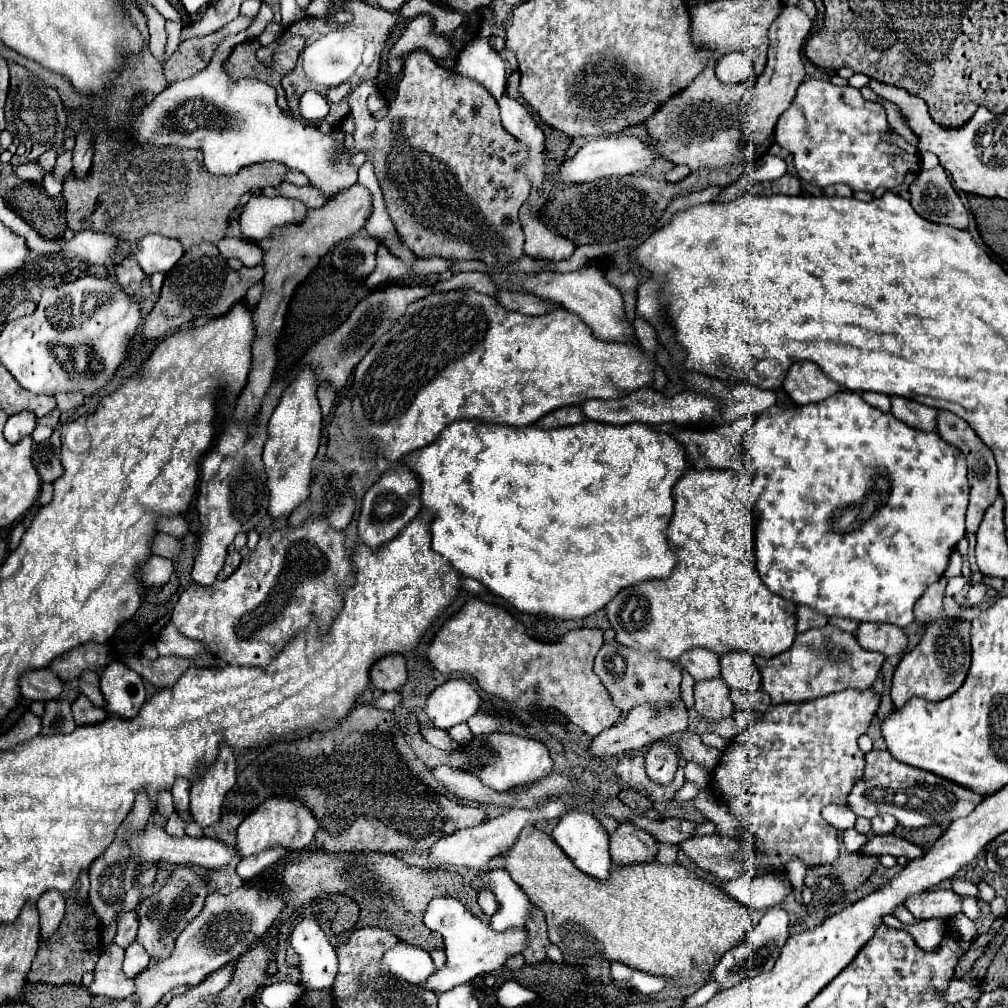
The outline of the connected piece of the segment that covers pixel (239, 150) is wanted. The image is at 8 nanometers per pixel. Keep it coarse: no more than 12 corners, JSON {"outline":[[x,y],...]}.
{"outline":[[223,38],[199,74],[135,118],[139,144],[199,148],[211,174],[275,160],[329,200],[357,182],[349,146],[233,82]]}

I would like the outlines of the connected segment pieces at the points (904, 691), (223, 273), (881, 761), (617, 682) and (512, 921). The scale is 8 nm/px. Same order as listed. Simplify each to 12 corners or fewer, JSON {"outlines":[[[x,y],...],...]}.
{"outlines":[[[945,578],[915,604],[919,644],[891,698],[951,696],[971,664],[971,622],[943,610]],[[213,244],[189,248],[145,318],[145,340],[217,318],[263,280]],[[865,754],[847,806],[905,828],[947,828],[983,798],[965,786]],[[605,642],[595,674],[621,710],[681,698],[681,670]],[[505,870],[479,872],[491,890],[495,932],[527,930],[533,904]]]}

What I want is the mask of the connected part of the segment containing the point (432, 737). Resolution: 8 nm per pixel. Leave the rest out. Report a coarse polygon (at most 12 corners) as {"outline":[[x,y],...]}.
{"outline":[[421,726],[431,746],[453,752],[459,744],[449,738],[449,732],[435,726]]}

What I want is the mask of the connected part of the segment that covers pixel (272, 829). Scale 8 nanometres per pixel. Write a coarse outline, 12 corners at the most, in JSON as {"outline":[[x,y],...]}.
{"outline":[[267,798],[237,828],[243,856],[313,842],[303,802]]}

